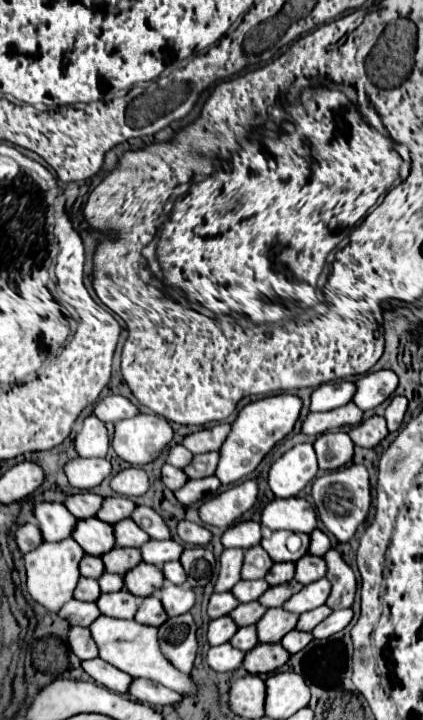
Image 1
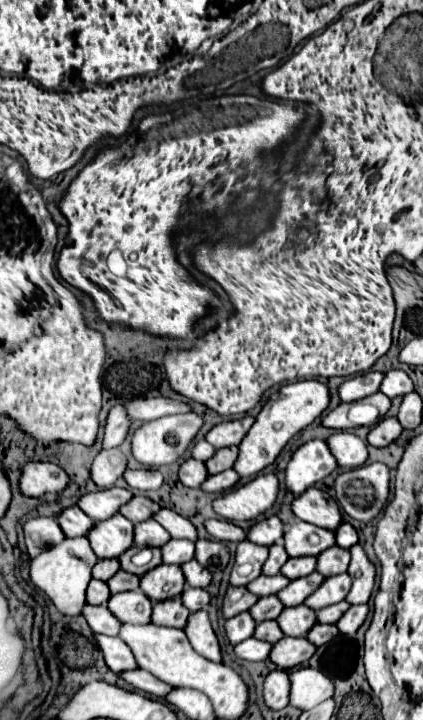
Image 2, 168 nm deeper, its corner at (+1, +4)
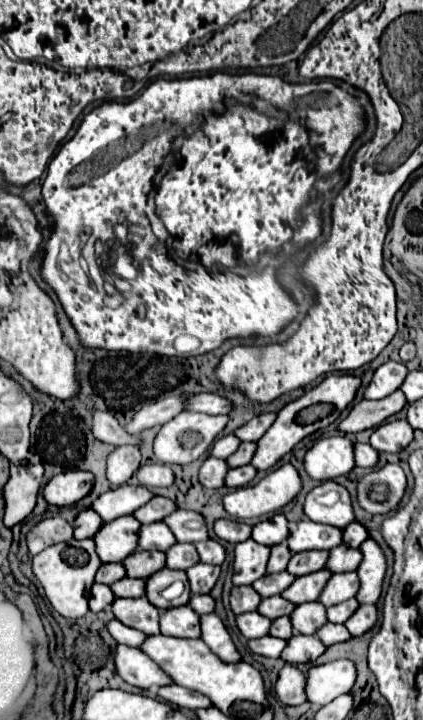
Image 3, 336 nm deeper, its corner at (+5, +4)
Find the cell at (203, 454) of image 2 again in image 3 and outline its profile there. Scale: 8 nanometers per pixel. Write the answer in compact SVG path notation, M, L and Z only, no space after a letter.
M229 434L229 436L221 436L219 440L215 440L209 456L213 456L213 458L227 458L231 452L237 450L239 444L241 444L241 442L239 442L235 436L231 436L231 434Z

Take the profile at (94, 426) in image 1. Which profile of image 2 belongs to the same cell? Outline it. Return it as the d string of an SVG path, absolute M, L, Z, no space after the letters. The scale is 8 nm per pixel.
M121 404L111 408L109 418L107 418L107 426L103 432L103 448L121 446L129 434L129 428L131 428L131 418L127 416L125 408Z

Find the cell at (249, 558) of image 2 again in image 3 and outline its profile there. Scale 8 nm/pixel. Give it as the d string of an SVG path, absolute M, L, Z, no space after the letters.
M245 540L235 546L235 562L233 562L233 584L253 584L257 578L265 574L269 558L269 548L263 544L255 544L255 540Z

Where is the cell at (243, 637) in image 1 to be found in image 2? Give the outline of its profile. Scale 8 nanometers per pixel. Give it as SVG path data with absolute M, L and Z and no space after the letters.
M269 620L269 622L257 624L255 636L261 638L261 640L267 640L267 642L271 642L271 644L275 644L277 640L283 638L283 632L281 632L281 628L279 628L279 624L277 624L275 620Z

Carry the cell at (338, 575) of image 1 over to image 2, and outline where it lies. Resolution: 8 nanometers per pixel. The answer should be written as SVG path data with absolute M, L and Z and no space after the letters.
M355 544L351 550L351 564L349 574L353 576L351 592L347 594L349 604L367 604L375 586L375 564L367 558L363 546Z

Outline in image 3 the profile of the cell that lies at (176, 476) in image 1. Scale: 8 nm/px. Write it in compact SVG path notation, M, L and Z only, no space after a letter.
M205 458L199 468L199 482L205 488L223 488L223 476L227 474L225 460L219 458Z

